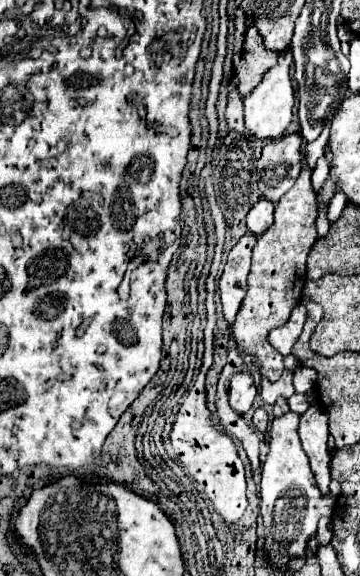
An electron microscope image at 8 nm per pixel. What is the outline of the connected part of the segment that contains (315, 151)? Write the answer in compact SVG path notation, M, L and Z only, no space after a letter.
M330 119L324 126L320 136L313 142L307 143L306 150L307 150L307 164L311 170L315 168L316 162L318 158L322 157L324 154L325 146L329 140L330 134Z

